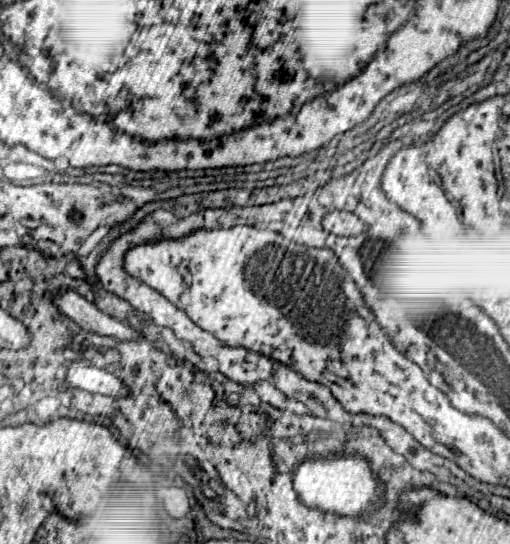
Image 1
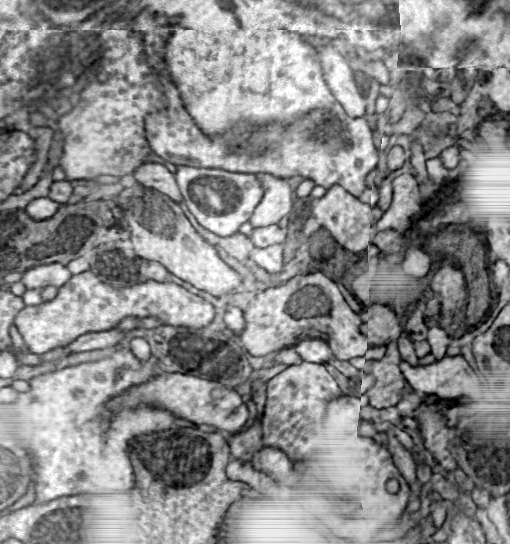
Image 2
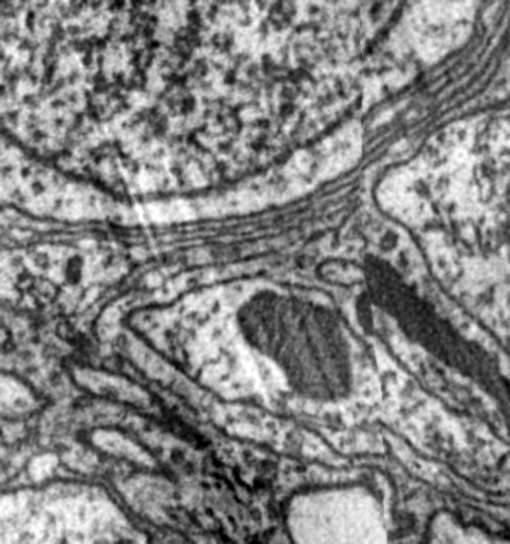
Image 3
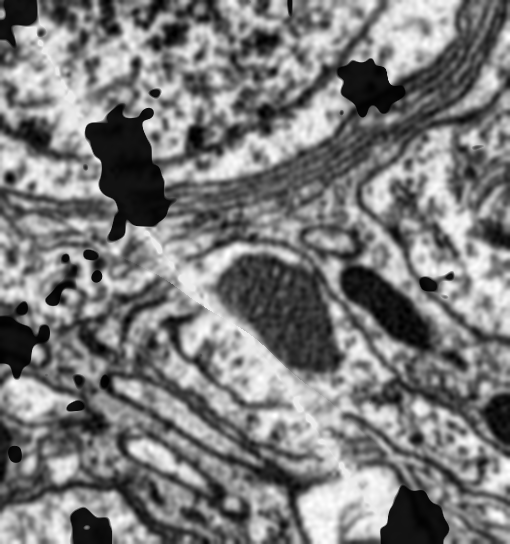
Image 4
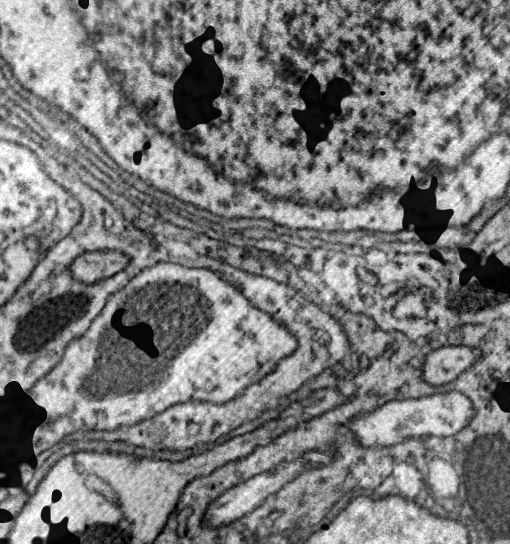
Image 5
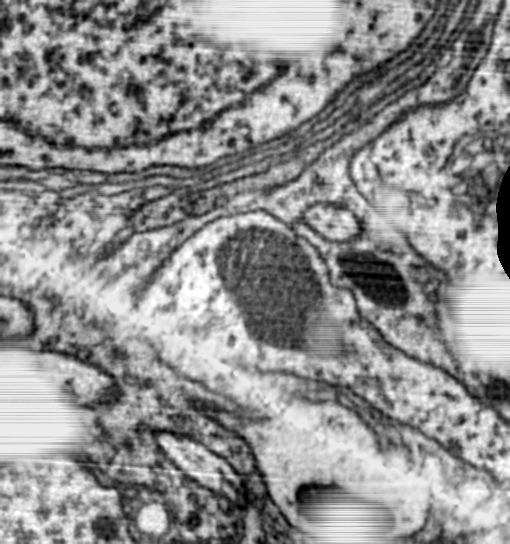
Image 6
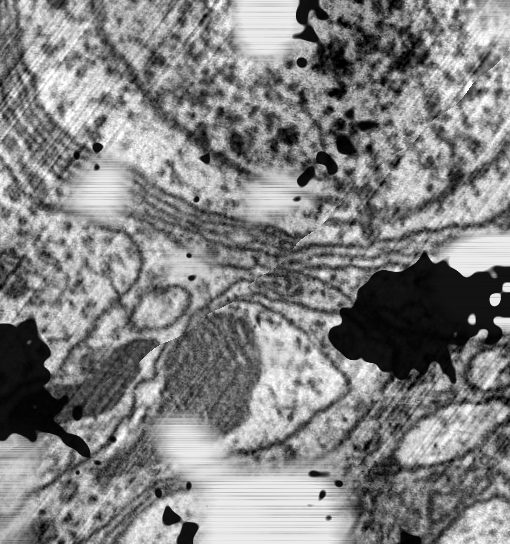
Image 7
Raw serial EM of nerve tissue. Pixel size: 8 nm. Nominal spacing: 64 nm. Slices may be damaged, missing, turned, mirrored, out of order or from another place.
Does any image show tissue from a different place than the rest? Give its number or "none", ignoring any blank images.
2

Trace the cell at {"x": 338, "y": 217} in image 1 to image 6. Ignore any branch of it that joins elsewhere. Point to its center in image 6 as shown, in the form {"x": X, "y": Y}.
{"x": 335, "y": 223}

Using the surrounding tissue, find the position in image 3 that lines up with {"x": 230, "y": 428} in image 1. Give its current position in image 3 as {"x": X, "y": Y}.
{"x": 228, "y": 478}

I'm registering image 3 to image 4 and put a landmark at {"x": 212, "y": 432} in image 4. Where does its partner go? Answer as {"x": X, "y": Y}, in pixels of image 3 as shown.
{"x": 191, "y": 431}

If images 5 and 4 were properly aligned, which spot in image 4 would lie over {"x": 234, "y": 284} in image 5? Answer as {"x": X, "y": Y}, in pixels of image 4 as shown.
{"x": 206, "y": 254}

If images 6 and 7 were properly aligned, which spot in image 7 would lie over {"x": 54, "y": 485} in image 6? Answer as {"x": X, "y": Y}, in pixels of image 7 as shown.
{"x": 477, "y": 533}

